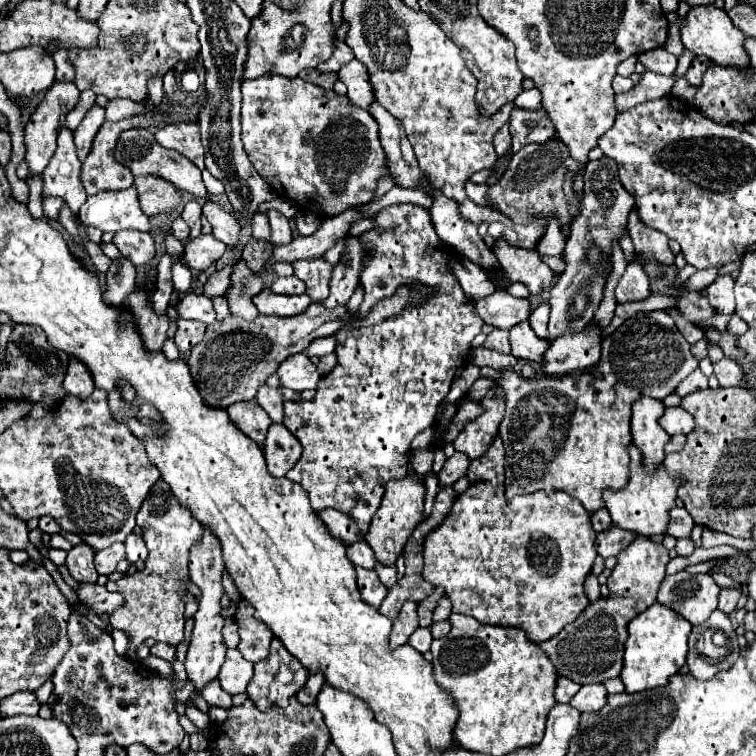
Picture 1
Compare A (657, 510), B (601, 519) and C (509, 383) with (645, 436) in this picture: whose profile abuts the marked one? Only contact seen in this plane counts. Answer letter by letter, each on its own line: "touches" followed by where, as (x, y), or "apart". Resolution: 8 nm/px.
A: touches (642, 459)
B: apart
C: touches (631, 408)

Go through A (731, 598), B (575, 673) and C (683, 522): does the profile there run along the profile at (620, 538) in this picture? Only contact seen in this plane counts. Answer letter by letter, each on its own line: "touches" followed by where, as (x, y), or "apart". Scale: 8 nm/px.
A: apart
B: touches (629, 545)
C: apart

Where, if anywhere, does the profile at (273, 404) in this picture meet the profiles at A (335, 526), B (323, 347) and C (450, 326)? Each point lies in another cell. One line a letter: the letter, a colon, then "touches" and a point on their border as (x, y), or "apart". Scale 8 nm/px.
A: apart
B: apart
C: touches (283, 411)

